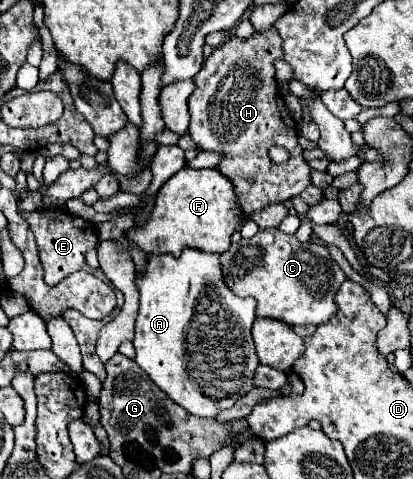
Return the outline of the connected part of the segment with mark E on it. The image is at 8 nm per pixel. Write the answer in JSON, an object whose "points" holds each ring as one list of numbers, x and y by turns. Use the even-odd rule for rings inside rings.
{"points":[[37,209,37,211,23,211,23,217,27,219,27,223,31,225,31,231,35,233,37,239,37,247,39,247,39,257,41,257,41,265,45,269,45,283,47,285,57,285,59,281,63,281,65,277,69,277,75,271,89,271,100,279,108,280,100,268,94,270,87,265,85,255,87,251,95,249,99,243,99,237,95,233,95,225,75,217,67,211,61,209]]}

